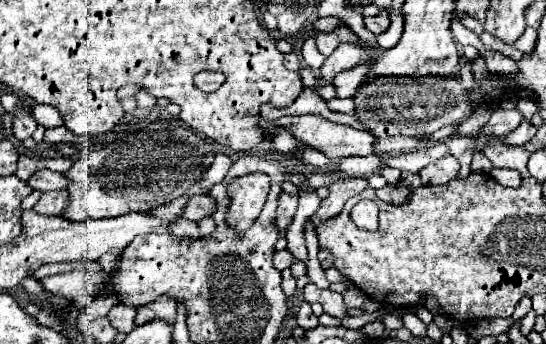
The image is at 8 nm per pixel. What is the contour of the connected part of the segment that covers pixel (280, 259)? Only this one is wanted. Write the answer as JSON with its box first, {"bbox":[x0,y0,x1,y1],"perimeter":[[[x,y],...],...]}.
{"bbox":[274,249,294,271],"perimeter":[[[288,249],[274,253],[274,267],[276,267],[276,269],[284,271],[284,269],[288,269],[292,263],[294,263],[294,255],[292,255]]]}

